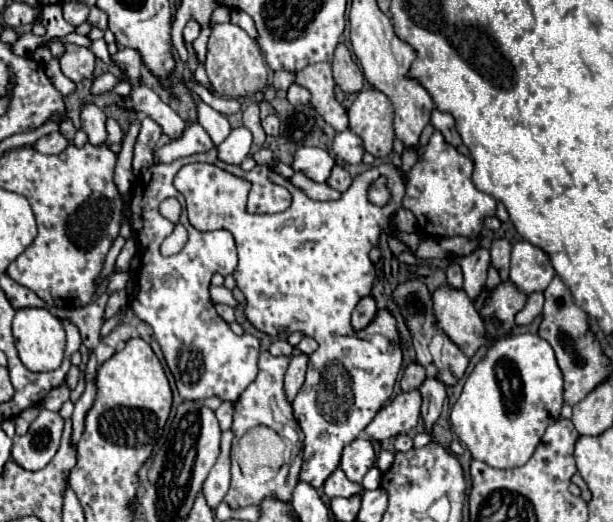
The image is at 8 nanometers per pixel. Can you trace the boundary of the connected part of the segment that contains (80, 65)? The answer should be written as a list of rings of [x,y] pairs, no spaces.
[[[65,44],[65,54],[59,60],[59,64],[61,64],[61,70],[67,78],[71,78],[73,82],[81,82],[81,80],[93,78],[95,54],[89,48]]]

